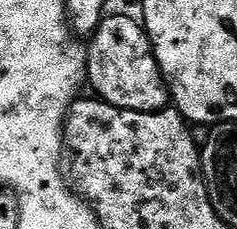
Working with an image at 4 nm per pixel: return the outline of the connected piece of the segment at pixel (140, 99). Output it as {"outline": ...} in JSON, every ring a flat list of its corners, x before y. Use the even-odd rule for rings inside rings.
{"outline":[[106,16,87,45,87,81,100,100,131,111,155,113,170,104,169,87,153,54,144,24,133,17]]}

